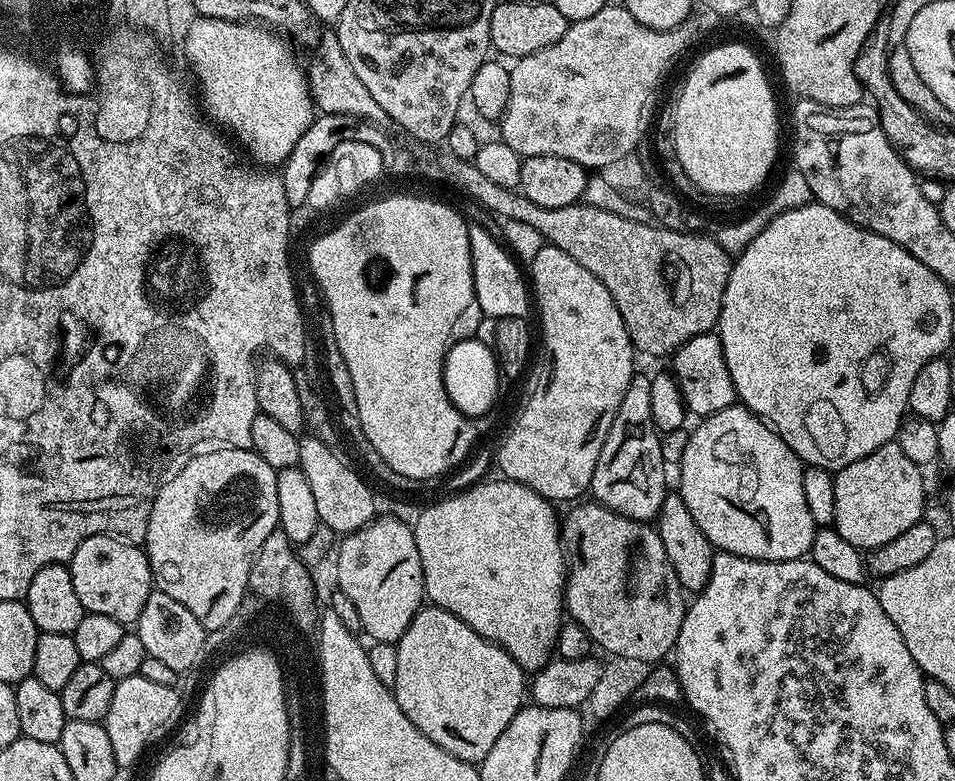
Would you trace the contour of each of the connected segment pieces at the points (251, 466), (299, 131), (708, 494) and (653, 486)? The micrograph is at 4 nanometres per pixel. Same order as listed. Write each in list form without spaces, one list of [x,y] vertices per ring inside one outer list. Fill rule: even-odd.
[[[216,446],[211,450],[213,452],[204,452],[201,456],[193,455],[193,460],[181,472],[173,471],[157,487],[142,547],[152,567],[152,583],[159,592],[182,602],[182,606],[186,606],[186,610],[190,610],[209,633],[219,633],[245,601],[250,588],[248,575],[252,572],[252,561],[256,559],[262,542],[277,531],[280,515],[277,469],[262,462],[251,447]]]
[[[201,16],[193,21],[184,36],[184,56],[200,83],[198,96],[207,115],[217,125],[227,129],[237,141],[240,139],[248,147],[249,154],[253,156],[251,159],[257,165],[283,165],[290,150],[294,150],[294,142],[306,134],[314,119],[312,91],[308,88],[308,78],[301,61],[299,64],[295,54],[288,49],[284,41],[287,39],[255,22],[219,20],[210,16]]]
[[[739,402],[731,404],[726,410],[718,410],[718,414],[703,417],[697,424],[700,425],[696,429],[694,427],[691,429],[686,442],[686,450],[678,465],[678,471],[680,471],[678,495],[682,498],[682,502],[686,502],[690,514],[694,514],[694,522],[698,522],[698,530],[702,530],[702,534],[706,534],[713,549],[729,552],[735,556],[745,556],[751,560],[798,560],[807,557],[812,551],[814,534],[818,526],[814,522],[814,518],[810,518],[810,509],[806,507],[806,494],[802,491],[802,474],[806,467],[804,461],[798,458],[798,454],[794,454],[794,450],[790,450],[790,446],[776,433],[776,429],[771,424],[755,416]]]
[[[646,374],[633,375],[630,386],[626,386],[626,394],[618,406],[618,414],[614,414],[614,422],[610,422],[610,430],[606,434],[606,442],[602,442],[602,454],[598,454],[598,466],[594,466],[592,486],[590,489],[595,503],[605,504],[610,510],[622,514],[626,518],[634,518],[645,522],[655,521],[662,510],[662,502],[670,495],[666,465],[662,458],[660,445],[661,431],[654,422],[654,413],[650,410],[650,382],[652,376]]]

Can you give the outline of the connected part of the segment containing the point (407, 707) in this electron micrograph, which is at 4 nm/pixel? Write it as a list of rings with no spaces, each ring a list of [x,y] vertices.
[[[435,606],[421,607],[410,622],[406,634],[397,640],[398,675],[390,685],[396,695],[398,706],[402,706],[402,714],[430,738],[442,750],[454,754],[469,762],[479,762],[490,754],[494,742],[502,738],[502,730],[510,726],[514,714],[526,700],[526,673],[514,662],[514,658],[494,642],[482,638],[462,618],[450,614]]]

